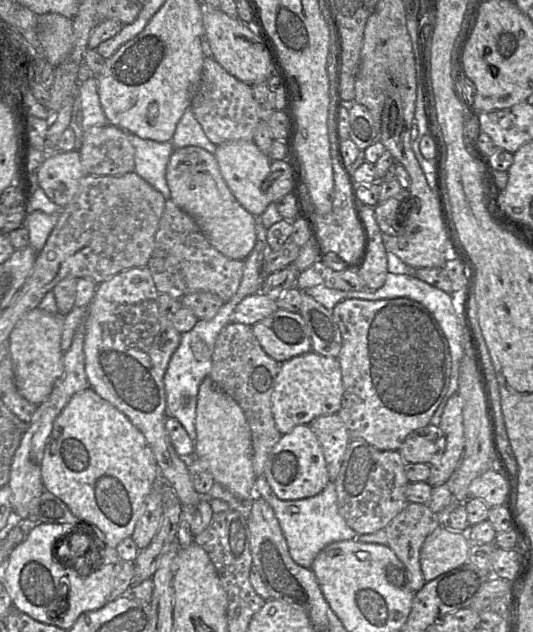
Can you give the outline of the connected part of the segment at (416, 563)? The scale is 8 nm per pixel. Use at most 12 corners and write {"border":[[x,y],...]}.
{"border":[[408,503],[384,528],[405,567],[388,580],[416,593],[425,539],[440,526],[426,504]]}

